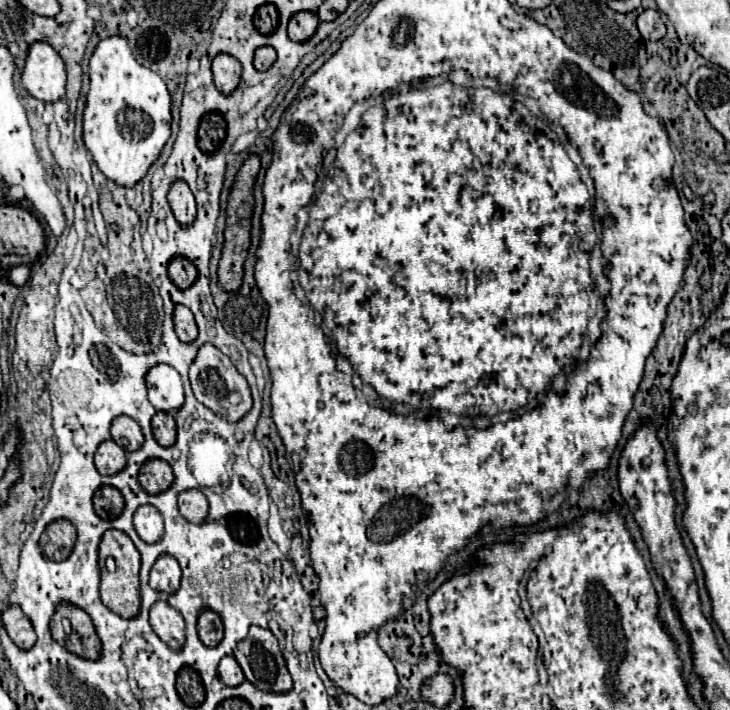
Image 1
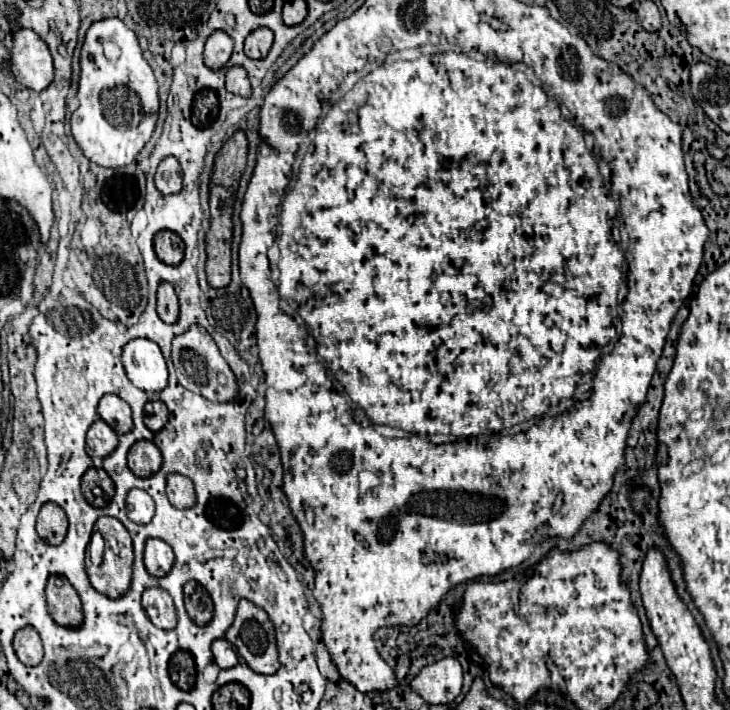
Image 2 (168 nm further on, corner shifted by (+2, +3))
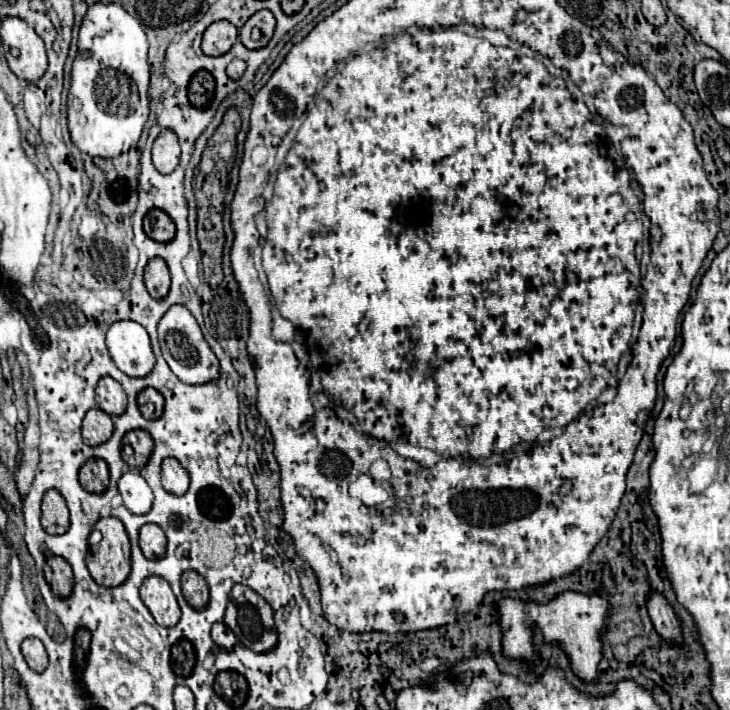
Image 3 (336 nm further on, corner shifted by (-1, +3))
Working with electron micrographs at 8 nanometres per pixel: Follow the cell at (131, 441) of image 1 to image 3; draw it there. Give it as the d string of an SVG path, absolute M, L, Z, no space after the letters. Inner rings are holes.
M103 377L97 383L95 395L97 395L95 399L97 399L99 409L109 413L111 417L119 417L127 411L127 395L121 389L121 385L117 381L113 381L111 377Z

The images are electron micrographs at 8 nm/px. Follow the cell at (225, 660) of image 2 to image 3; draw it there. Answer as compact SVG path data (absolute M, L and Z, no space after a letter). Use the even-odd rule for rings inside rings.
M215 623L211 629L211 637L213 641L219 645L221 651L233 651L233 647L237 645L237 639L233 635L231 629L225 629L223 623Z

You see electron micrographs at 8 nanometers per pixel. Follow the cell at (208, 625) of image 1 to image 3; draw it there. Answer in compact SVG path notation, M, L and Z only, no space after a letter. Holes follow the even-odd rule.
M185 571L181 577L181 587L187 603L193 609L205 609L209 603L209 587L207 581L195 573L195 571Z

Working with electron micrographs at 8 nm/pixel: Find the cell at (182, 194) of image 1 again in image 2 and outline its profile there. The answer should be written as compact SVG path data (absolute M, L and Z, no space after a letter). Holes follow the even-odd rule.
M166 157L160 161L156 175L154 175L156 187L160 193L170 195L170 193L178 193L182 189L182 169L176 157Z

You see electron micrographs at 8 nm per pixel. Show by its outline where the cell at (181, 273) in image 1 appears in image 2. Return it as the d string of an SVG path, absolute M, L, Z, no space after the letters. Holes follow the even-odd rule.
M164 229L162 233L158 233L158 237L154 237L154 251L160 261L168 265L176 265L182 261L184 245L176 233L170 233L168 229Z

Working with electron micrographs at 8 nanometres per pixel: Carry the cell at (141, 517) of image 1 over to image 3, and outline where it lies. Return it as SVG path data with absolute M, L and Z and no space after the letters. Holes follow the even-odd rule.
M125 473L119 479L119 493L123 497L123 505L135 513L145 515L151 511L153 505L153 491L149 489L147 481L139 473Z

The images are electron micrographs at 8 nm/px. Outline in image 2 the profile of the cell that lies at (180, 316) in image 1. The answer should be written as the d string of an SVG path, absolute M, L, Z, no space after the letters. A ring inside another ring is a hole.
M170 283L158 285L156 311L158 311L160 319L166 323L174 323L178 319L178 297L176 297L176 291Z

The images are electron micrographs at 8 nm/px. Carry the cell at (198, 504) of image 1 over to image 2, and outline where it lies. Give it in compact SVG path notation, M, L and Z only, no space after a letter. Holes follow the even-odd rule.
M170 473L166 477L166 495L168 495L170 503L178 509L188 509L196 501L192 481L184 475L178 475L178 473Z

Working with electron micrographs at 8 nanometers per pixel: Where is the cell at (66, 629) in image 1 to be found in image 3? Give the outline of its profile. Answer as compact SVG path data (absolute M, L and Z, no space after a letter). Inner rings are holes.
M49 557L47 569L49 569L47 583L53 589L53 593L57 597L69 597L73 591L73 585L75 585L71 565L63 557Z

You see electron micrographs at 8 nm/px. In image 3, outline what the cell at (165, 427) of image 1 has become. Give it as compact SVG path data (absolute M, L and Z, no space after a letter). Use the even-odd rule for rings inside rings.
M145 389L139 393L137 397L137 403L139 403L139 409L143 413L145 419L153 421L153 419L159 419L163 415L163 407L165 407L165 399L161 397L159 391L155 389Z

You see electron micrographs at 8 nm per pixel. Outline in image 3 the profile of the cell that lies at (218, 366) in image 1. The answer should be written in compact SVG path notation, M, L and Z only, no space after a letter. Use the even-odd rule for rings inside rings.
M173 305L167 315L159 321L159 345L161 345L161 353L165 357L165 361L169 363L171 371L187 385L205 385L211 383L215 379L219 379L221 375L221 367L219 361L215 357L215 353L211 351L211 347L207 345L199 323L195 321L195 317L183 307L183 305Z

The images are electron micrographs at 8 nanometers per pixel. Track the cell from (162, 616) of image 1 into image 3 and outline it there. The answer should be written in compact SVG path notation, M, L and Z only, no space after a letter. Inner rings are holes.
M155 575L147 577L141 585L141 599L159 625L175 627L179 623L181 609L165 579L155 577Z

